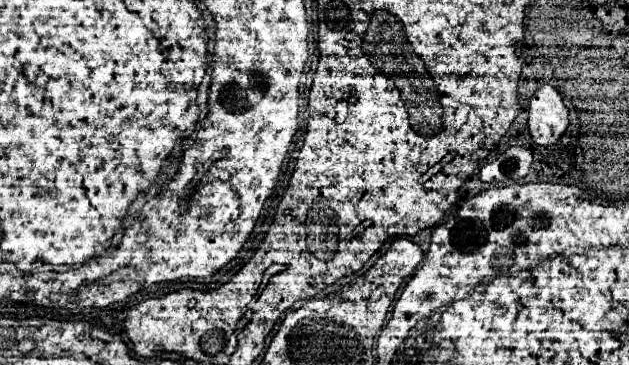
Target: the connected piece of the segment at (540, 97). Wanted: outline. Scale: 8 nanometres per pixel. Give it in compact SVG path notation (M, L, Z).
M540 85L530 101L528 129L532 141L542 147L556 145L568 127L568 109L552 85Z

